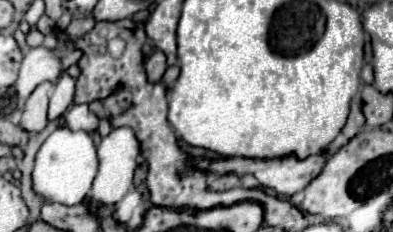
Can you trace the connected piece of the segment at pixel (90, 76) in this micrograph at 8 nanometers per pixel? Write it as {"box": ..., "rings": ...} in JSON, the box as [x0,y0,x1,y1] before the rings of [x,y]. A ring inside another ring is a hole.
{"box":[74,19,246,209],"rings":[[[130,19],[126,21],[100,21],[96,27],[86,33],[86,37],[76,41],[76,47],[82,49],[82,59],[78,61],[82,73],[76,81],[76,99],[74,103],[90,103],[94,99],[104,99],[116,89],[118,83],[126,85],[126,91],[130,91],[130,101],[132,107],[124,111],[120,117],[112,119],[114,127],[126,125],[132,127],[138,141],[144,159],[148,161],[150,167],[150,201],[152,205],[160,207],[172,207],[172,209],[212,209],[218,205],[234,205],[240,203],[246,197],[246,189],[234,187],[228,191],[212,191],[208,189],[208,175],[202,169],[194,167],[194,159],[178,147],[178,135],[172,131],[168,119],[166,119],[166,109],[168,109],[168,99],[166,99],[166,85],[162,81],[158,83],[148,83],[144,67],[142,67],[142,41],[146,41],[144,25],[138,23],[138,35],[136,35],[136,23]],[[122,37],[126,41],[126,49],[122,57],[114,59],[108,53],[108,41]]]}

